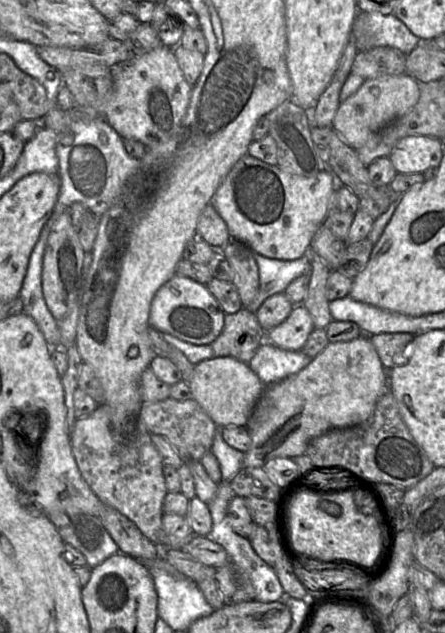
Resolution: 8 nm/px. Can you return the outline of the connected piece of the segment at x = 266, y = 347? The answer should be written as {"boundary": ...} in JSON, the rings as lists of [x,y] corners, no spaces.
{"boundary":[[[265,338],[248,366],[267,386],[298,373],[311,360],[302,351],[281,349]]]}

